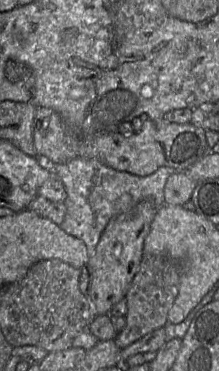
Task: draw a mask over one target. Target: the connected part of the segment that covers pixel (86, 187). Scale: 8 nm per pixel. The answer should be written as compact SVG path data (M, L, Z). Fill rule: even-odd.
M77 157L66 163L49 165L51 173L56 173L61 178L67 192L67 197L64 200L66 214L60 227L67 234L81 239L86 245L90 257L94 255L100 236L111 218L130 211L145 200L151 201L158 208L161 207L165 204L164 186L167 178L174 173L183 172L172 167L160 167L148 176L137 176L125 171L115 170L93 157Z

